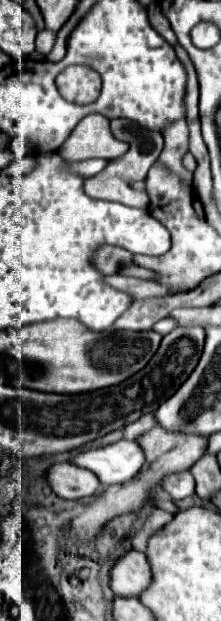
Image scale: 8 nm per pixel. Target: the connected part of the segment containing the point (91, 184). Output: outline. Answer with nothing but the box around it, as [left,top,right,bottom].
[84,118,162,208]

